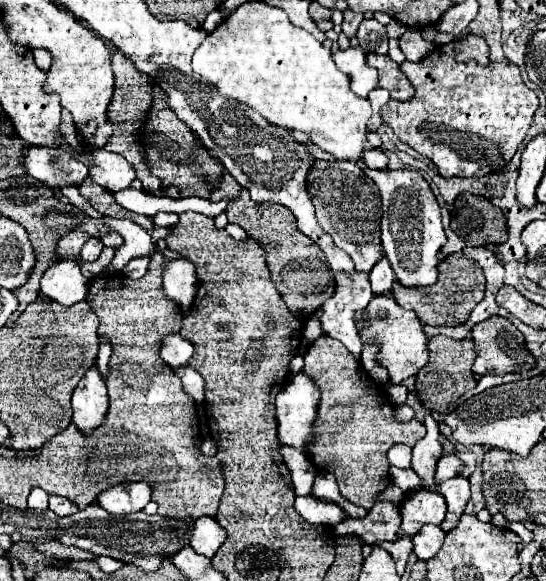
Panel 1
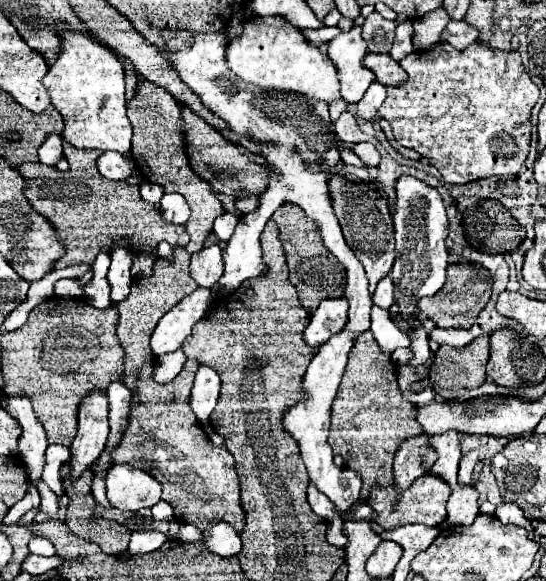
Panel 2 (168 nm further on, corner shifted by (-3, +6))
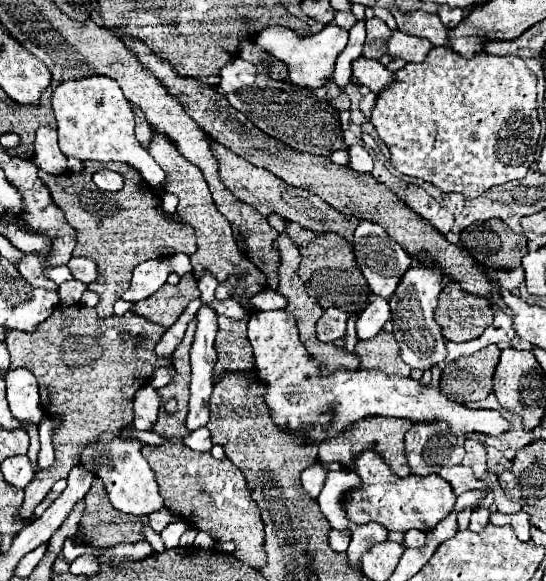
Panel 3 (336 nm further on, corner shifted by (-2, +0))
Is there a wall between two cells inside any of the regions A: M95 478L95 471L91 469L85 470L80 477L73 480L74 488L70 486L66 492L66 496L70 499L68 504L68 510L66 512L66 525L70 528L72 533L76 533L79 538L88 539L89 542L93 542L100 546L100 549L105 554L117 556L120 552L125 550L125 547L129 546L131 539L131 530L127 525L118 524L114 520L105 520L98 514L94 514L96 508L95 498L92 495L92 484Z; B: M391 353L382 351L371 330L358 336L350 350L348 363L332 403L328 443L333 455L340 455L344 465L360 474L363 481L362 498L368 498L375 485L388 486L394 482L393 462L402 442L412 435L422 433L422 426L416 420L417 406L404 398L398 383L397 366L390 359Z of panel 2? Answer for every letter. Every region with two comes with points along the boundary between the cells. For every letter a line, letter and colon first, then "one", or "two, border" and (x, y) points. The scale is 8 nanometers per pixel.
A: one
B: one

